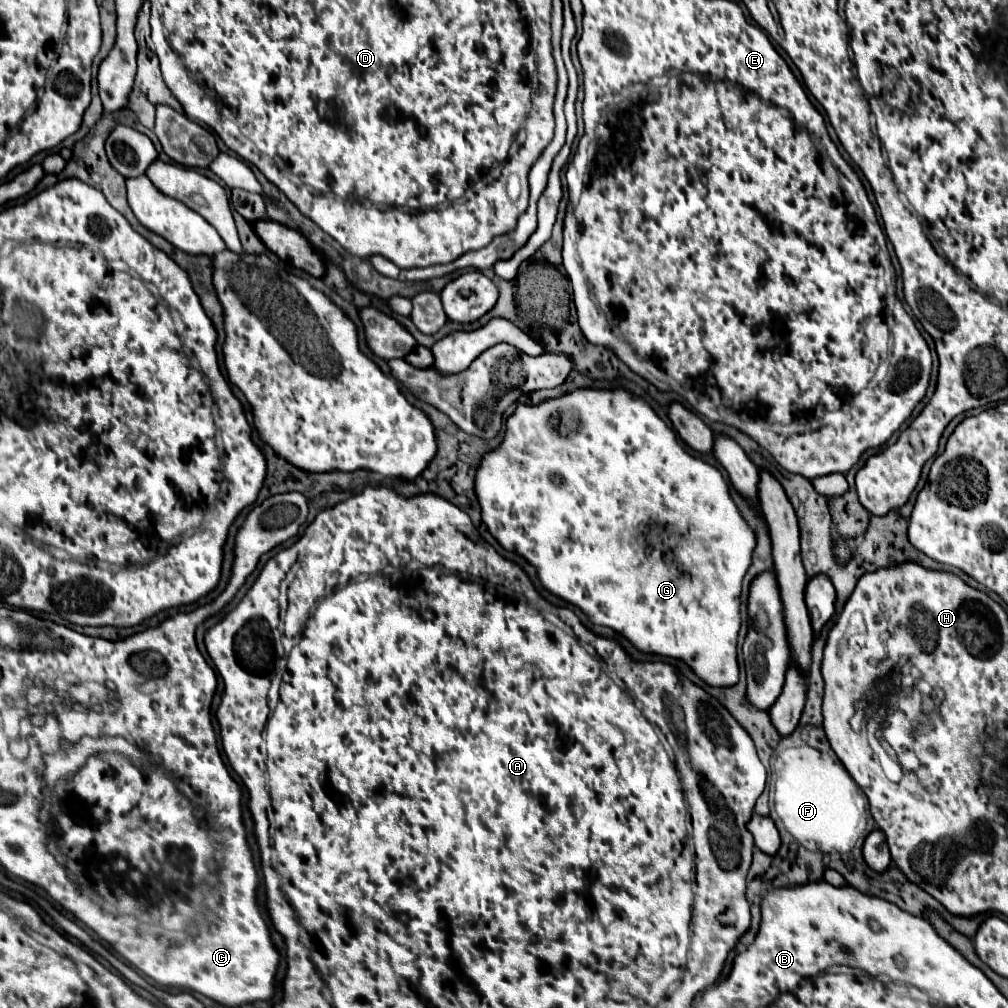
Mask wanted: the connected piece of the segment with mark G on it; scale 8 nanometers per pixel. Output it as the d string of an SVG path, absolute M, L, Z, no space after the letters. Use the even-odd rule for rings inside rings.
M576 389L574 393L548 399L540 405L518 405L514 415L510 415L506 421L506 437L502 445L492 453L484 455L480 463L480 469L476 473L476 495L488 531L506 551L516 551L518 555L524 555L526 561L538 569L538 577L550 593L580 607L596 625L610 627L616 633L624 635L636 649L644 653L658 653L686 661L696 671L696 675L702 677L708 685L730 687L738 681L736 639L740 631L740 585L746 569L750 567L756 537L754 531L740 517L728 493L728 485L722 473L716 467L704 463L702 459L696 459L690 453L686 453L678 443L674 431L666 427L666 423L652 411L652 407L646 401L632 397L624 389L614 389L614 391ZM650 523L660 523L666 529L666 533L660 535L658 540L666 553L678 557L678 563L674 561L666 563L662 557L664 553L652 549L648 541L643 539Z

